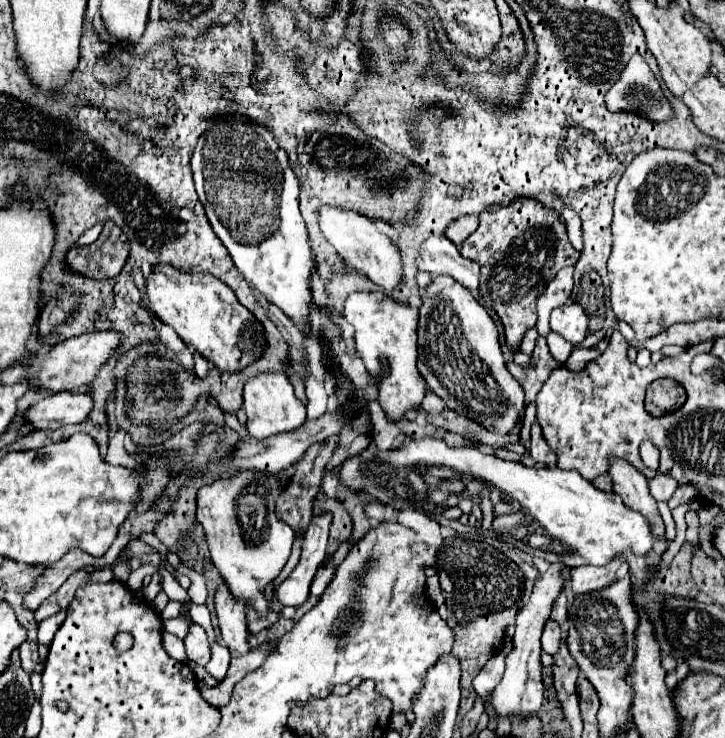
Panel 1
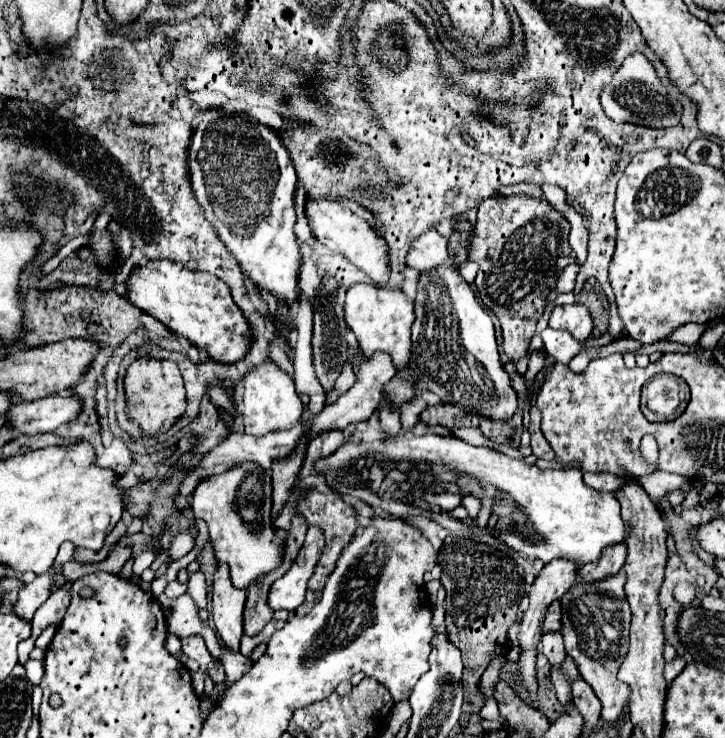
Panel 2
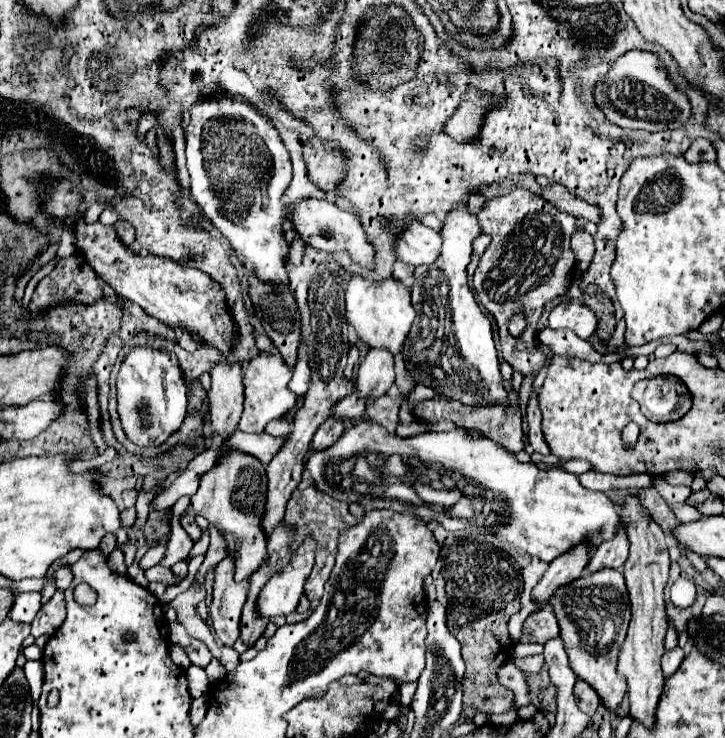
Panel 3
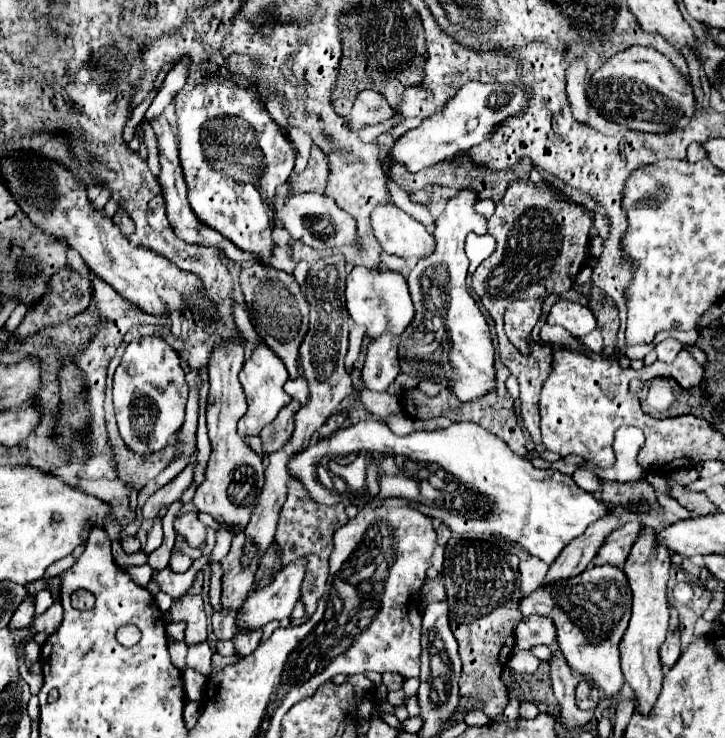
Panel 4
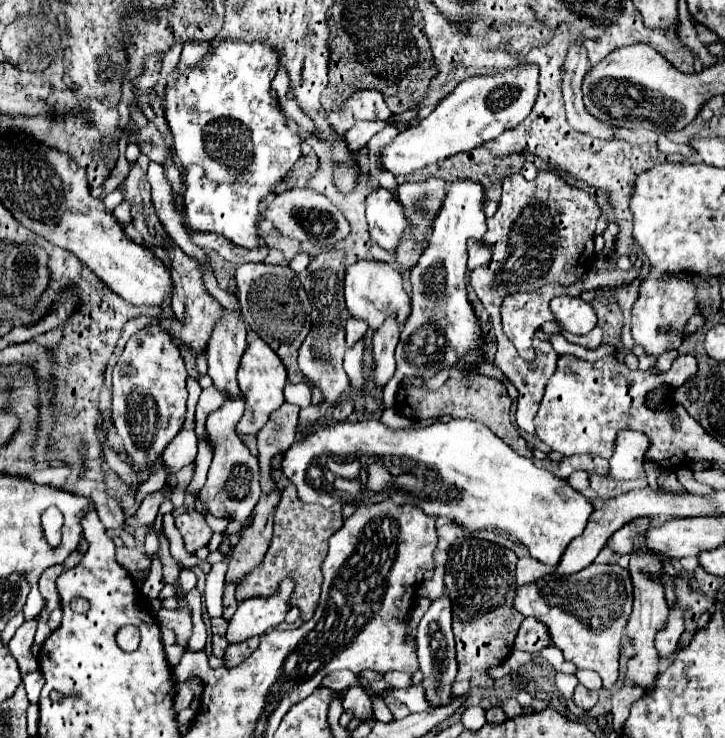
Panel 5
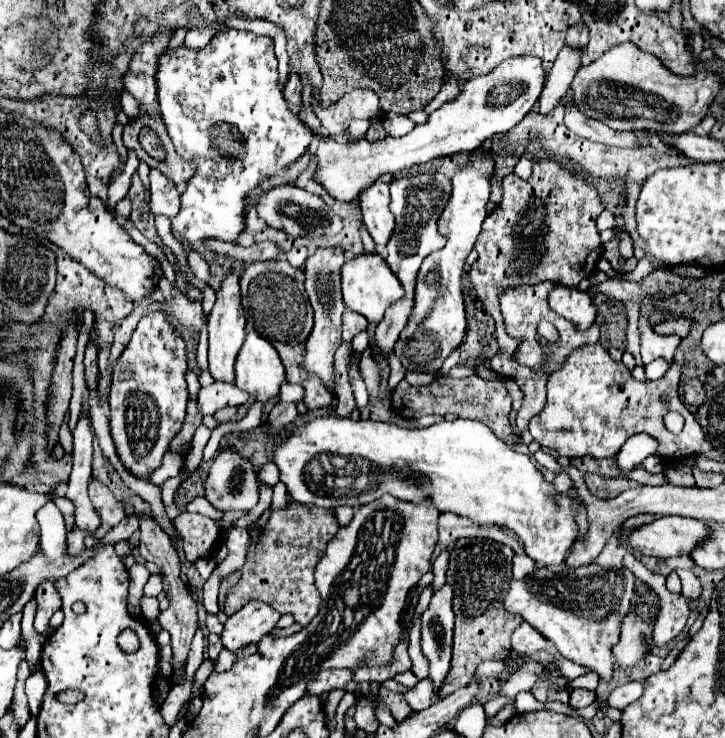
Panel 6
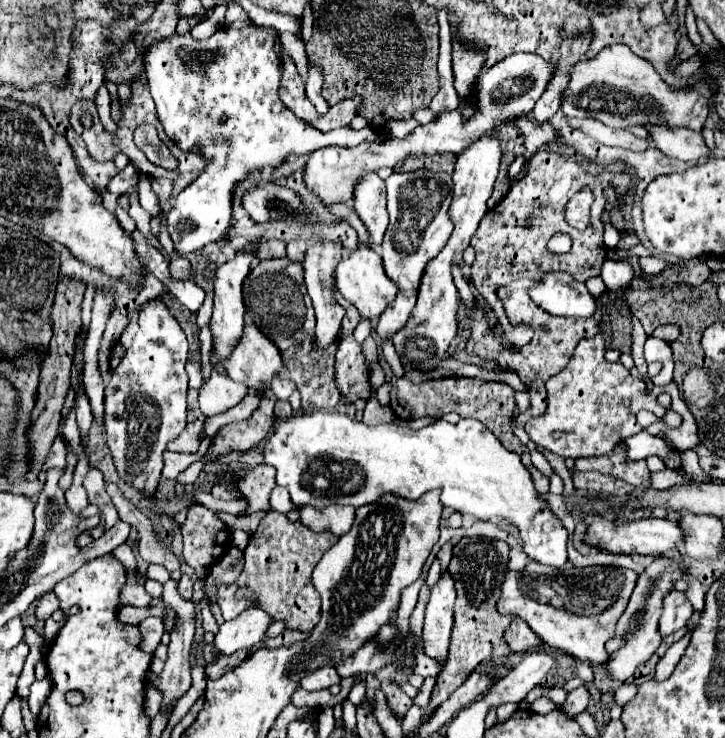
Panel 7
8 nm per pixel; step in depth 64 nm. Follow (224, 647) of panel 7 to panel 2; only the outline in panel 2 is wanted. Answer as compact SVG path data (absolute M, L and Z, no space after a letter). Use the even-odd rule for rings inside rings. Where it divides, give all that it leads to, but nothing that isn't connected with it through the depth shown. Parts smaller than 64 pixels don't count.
M310 526L302 548L296 560L292 562L292 568L282 578L278 578L270 588L268 604L272 610L286 608L294 612L304 602L308 580L320 560L322 548L324 548L324 532L320 530L320 526Z

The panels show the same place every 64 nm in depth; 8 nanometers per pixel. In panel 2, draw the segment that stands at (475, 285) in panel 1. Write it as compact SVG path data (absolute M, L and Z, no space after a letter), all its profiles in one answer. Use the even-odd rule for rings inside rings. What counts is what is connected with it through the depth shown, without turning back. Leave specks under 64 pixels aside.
M430 230L412 242L406 262L410 268L416 268L420 272L432 272L434 268L452 258L454 256L448 250L446 238L440 236L436 230ZM464 262L462 266L458 266L458 272L460 272L460 276L472 286L474 284L474 278L476 278L476 272L478 272L478 264L476 262Z

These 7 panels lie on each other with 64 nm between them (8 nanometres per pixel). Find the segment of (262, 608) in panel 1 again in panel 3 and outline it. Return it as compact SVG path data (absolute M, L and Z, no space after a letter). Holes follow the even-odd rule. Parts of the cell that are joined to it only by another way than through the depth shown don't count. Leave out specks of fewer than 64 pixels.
M234 452L234 454L224 456L224 460L220 460L220 464L212 472L206 472L202 476L200 488L192 496L192 510L196 514L204 516L226 538L228 556L232 556L234 564L236 564L236 574L234 574L236 582L250 578L262 564L268 562L268 548L266 548L268 536L262 528L262 518L264 518L264 510L266 510L266 488L268 488L268 478L266 478L264 464L260 464L260 460L256 460L254 456L244 456L244 454Z

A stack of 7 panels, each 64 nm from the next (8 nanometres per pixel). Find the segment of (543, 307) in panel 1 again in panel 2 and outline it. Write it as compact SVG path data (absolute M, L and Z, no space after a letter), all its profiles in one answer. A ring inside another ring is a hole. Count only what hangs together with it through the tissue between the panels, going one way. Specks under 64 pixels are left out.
M572 264L572 266L568 266L568 268L562 270L562 274L558 276L558 280L556 280L556 284L554 284L554 290L552 290L552 292L548 294L548 298L546 298L546 306L550 306L550 304L556 300L556 296L574 290L576 272L578 272L578 264Z

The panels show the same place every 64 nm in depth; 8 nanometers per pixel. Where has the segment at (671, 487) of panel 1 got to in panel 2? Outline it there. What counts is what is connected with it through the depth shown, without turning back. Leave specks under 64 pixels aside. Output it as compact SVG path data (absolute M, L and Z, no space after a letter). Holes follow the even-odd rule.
M656 470L648 476L642 476L640 478L644 490L654 498L654 500L664 500L668 492L672 490L678 490L686 478L682 476L676 476L676 474L670 474L670 472L662 472L662 470Z

